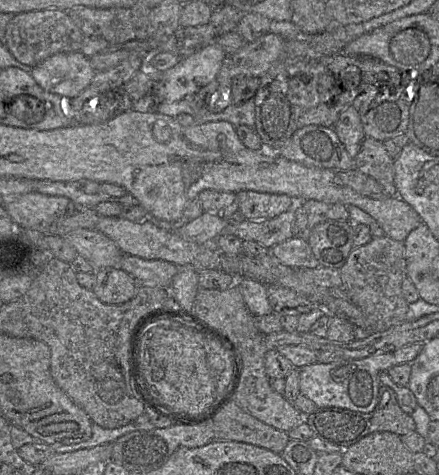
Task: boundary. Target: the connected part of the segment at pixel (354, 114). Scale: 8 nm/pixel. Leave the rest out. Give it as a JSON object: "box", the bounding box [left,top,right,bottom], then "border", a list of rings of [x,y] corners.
{"box":[334,93,369,157],"border":[[[369,93],[359,94],[355,100],[345,108],[334,124],[339,140],[351,155],[356,157],[360,152],[361,144],[366,137],[360,116],[360,107],[369,98]]]}

